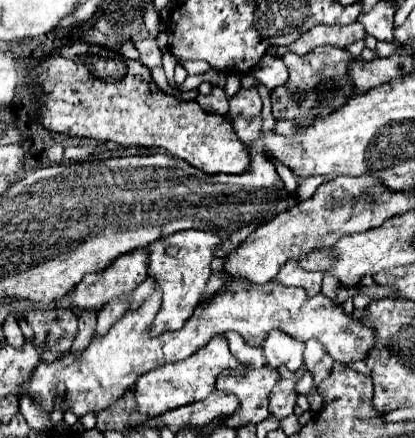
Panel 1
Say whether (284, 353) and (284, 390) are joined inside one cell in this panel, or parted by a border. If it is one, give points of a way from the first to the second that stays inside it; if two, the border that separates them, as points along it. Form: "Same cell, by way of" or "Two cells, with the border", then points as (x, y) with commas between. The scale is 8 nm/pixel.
Two cells, with the border (276, 369), (282, 367), (283, 365), (286, 365), (287, 369), (290, 369), (292, 372), (295, 372), (296, 370), (302, 369), (302, 366), (304, 366)

